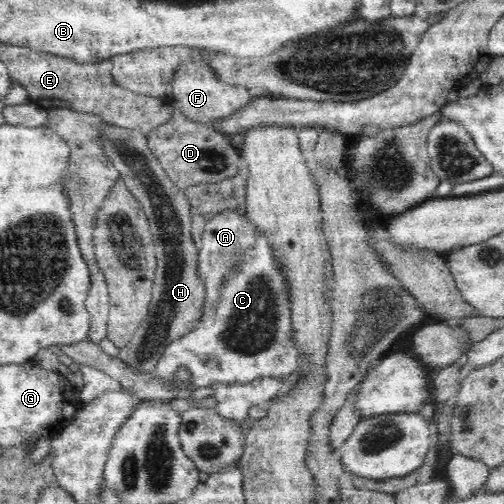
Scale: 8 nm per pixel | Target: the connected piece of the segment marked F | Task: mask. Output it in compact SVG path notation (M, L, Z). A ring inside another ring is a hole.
M182 64L172 80L173 96L169 103L175 110L179 110L188 120L202 125L216 120L224 120L238 110L246 108L250 103L249 89L240 86L226 86L214 76L206 64Z

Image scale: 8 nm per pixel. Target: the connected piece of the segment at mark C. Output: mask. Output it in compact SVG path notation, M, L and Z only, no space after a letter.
M258 235L252 249L234 262L233 274L226 285L220 286L220 298L212 312L202 312L200 322L194 330L190 330L182 339L172 342L167 348L158 366L156 373L161 380L173 383L174 376L181 369L185 369L191 379L191 388L208 387L209 384L238 383L246 384L264 377L282 379L298 373L301 362L298 349L292 339L291 310L289 305L289 288L282 273L282 265L273 257L272 247L264 235Z

